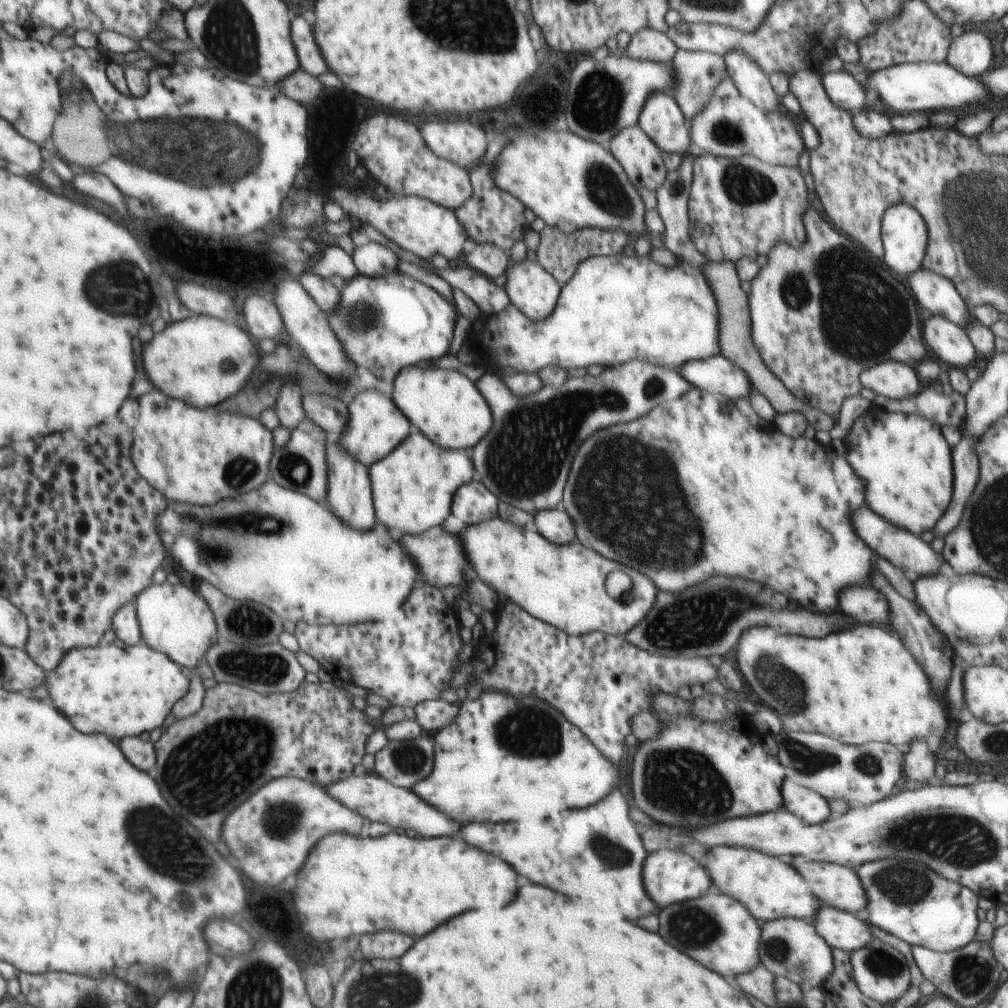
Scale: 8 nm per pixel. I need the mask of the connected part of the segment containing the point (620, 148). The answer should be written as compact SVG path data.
M637 124L619 130L611 138L609 151L636 188L657 192L665 183L668 170L662 151Z

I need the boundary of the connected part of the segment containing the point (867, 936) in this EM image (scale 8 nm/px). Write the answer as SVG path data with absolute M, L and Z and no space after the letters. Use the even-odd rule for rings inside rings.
M821 905L812 918L812 924L815 924L818 934L826 941L826 944L833 950L844 950L851 953L859 948L865 947L871 943L872 937L869 927L864 919L859 919L858 914L841 911L826 905Z

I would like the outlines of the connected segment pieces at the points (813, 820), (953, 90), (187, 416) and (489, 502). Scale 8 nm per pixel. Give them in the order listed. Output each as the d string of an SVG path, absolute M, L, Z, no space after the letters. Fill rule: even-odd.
M785 779L781 788L783 806L796 818L810 825L817 825L831 816L827 801L797 781Z
M947 62L944 63L902 63L887 69L872 71L867 78L860 78L865 90L874 90L877 100L884 108L898 112L938 112L964 108L974 102L988 102L986 88L980 77L967 77ZM984 100L984 102L982 102Z
M146 392L138 400L138 414L140 418L134 428L130 456L139 475L144 480L150 480L149 483L154 484L154 488L158 488L158 492L162 492L168 500L212 506L222 498L234 498L234 494L240 496L264 484L275 446L272 444L272 431L266 429L259 419L229 411L218 412L214 407L198 410L187 402L182 402L182 399L172 400L160 392Z
M472 479L454 492L452 514L464 524L476 524L496 516L498 500L490 494L481 482Z

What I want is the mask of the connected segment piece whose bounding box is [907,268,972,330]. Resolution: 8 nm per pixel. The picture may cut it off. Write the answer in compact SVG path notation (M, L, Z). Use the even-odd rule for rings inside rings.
M922 268L908 275L907 280L920 306L930 310L933 315L951 320L965 330L972 310L950 279Z

